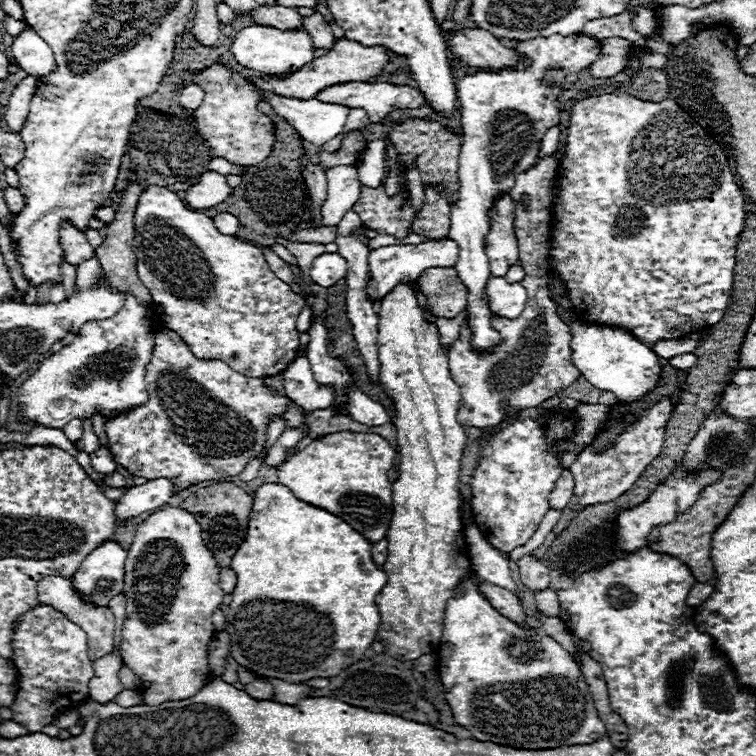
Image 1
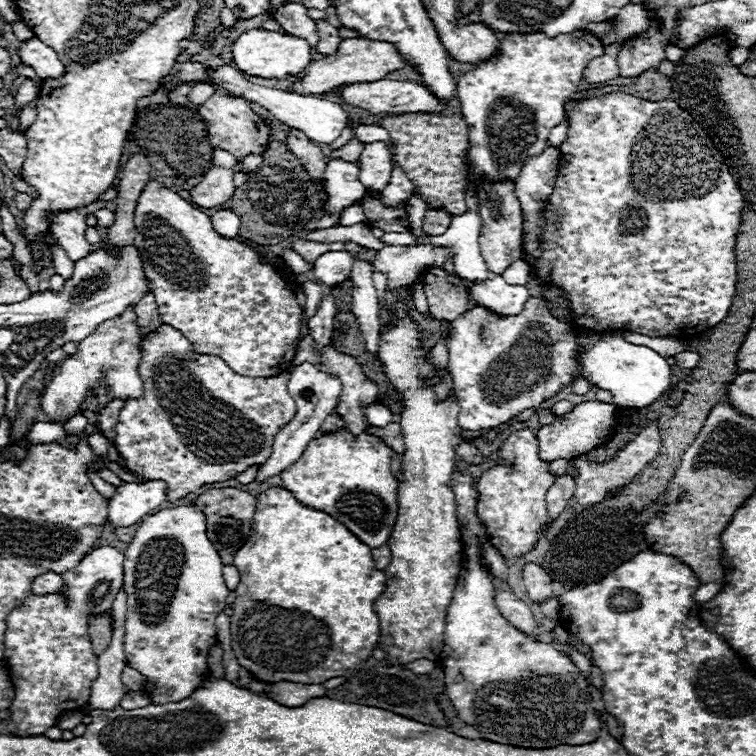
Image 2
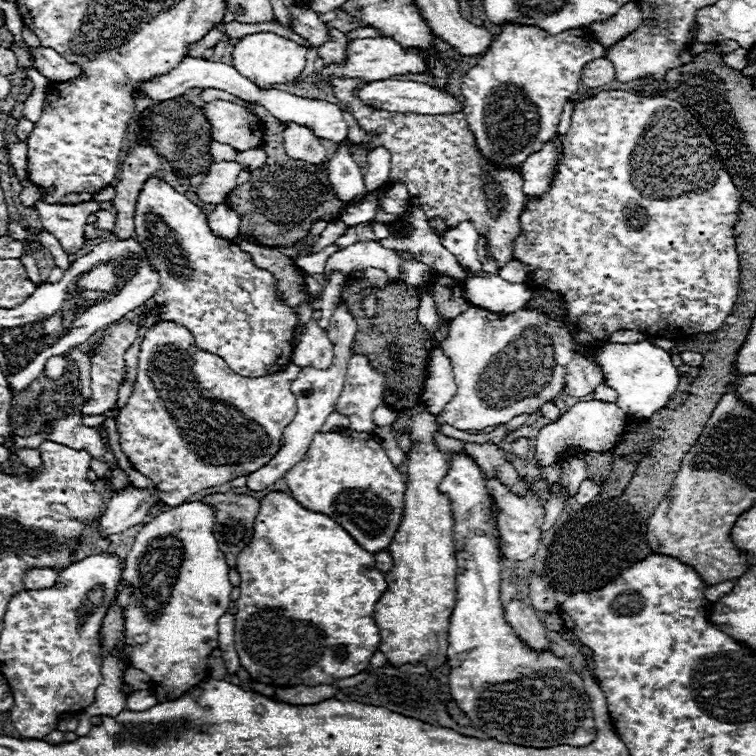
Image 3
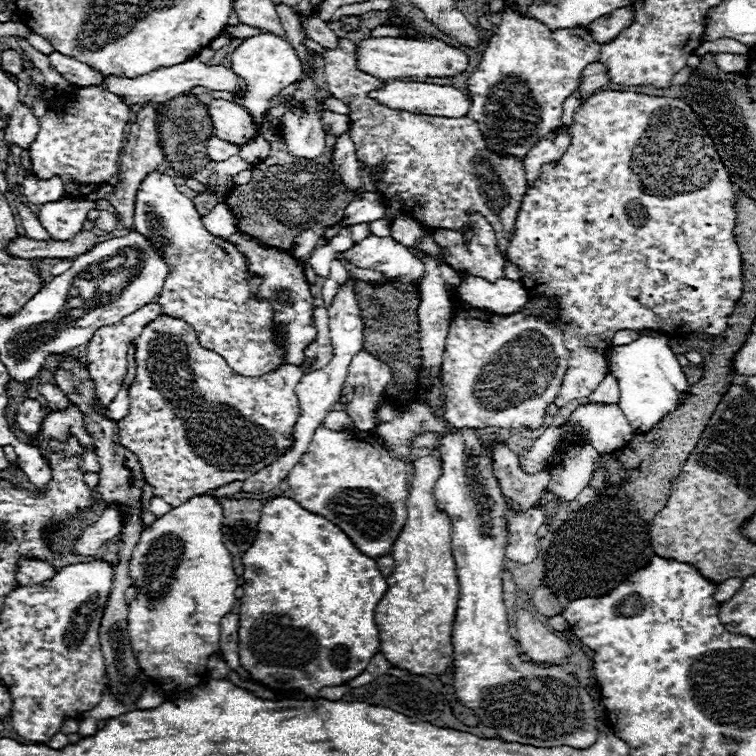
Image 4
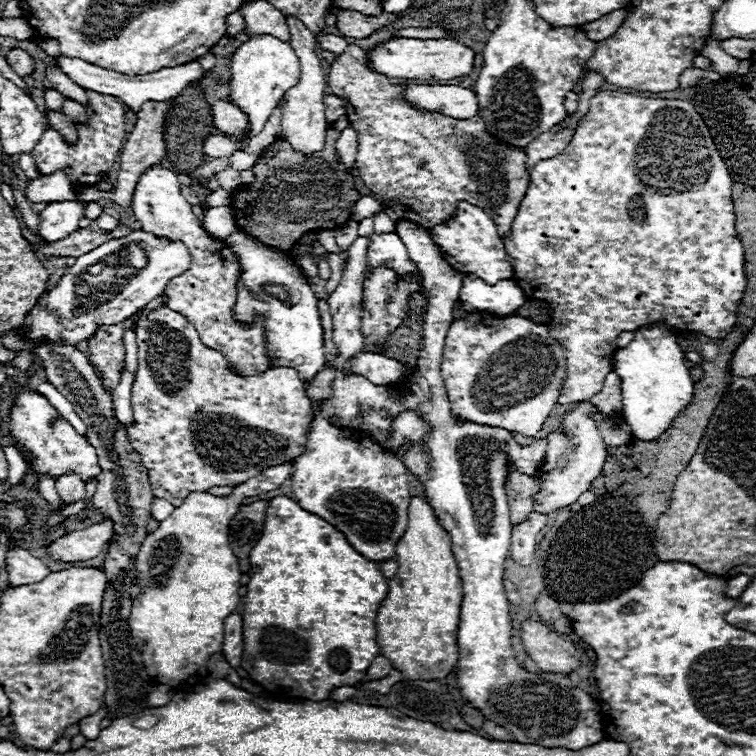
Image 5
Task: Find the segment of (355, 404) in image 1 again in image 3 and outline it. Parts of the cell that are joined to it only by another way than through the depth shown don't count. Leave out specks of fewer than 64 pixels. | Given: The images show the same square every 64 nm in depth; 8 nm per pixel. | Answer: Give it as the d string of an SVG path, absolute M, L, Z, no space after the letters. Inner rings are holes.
M380 406L380 408L374 410L372 418L374 418L376 426L386 426L386 424L392 424L396 420L396 412L392 408L388 408L388 406Z

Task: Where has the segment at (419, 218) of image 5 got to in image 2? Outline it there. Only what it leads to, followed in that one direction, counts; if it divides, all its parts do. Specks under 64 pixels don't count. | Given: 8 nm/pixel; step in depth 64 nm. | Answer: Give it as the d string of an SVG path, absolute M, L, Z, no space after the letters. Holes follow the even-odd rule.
M316 20L318 28L320 28L320 44L316 46L316 52L322 54L322 56L330 56L330 54L336 54L338 52L338 46L342 42L340 34L338 34L338 28L330 26L328 22L324 20ZM400 114L378 116L372 120L388 130L392 140L392 160L406 172L414 190L422 194L422 200L432 210L444 210L450 216L468 212L466 208L466 152L468 152L468 128L462 114ZM500 180L500 182L482 182L478 188L478 214L482 216L482 256L486 266L494 274L502 274L512 262L522 258L520 244L522 244L522 208L516 196L516 182L514 180Z

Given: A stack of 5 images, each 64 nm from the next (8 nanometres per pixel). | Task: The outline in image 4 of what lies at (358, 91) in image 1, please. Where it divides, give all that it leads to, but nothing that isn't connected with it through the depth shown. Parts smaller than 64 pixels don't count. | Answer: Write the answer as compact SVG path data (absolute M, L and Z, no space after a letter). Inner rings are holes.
M390 80L382 90L372 92L376 100L390 108L404 108L408 112L460 118L468 114L472 100L454 86L438 86L424 82Z

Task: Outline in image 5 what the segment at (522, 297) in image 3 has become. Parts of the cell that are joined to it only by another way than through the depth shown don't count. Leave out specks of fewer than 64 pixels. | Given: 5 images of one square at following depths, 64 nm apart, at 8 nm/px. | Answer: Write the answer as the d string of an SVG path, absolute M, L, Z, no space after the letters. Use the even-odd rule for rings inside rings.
M464 274L460 302L468 312L476 310L508 316L526 302L526 296L514 280L500 280L494 286L490 286L474 274Z

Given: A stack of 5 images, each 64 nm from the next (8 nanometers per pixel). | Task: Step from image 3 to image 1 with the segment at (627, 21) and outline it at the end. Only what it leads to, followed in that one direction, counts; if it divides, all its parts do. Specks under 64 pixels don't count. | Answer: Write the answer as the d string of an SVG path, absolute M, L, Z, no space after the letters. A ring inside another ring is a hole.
M634 6L630 10L632 14L632 28L636 32L640 32L642 36L654 36L658 30L658 22L654 16L654 10L644 8L644 6Z

